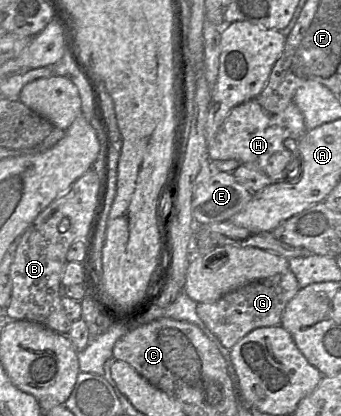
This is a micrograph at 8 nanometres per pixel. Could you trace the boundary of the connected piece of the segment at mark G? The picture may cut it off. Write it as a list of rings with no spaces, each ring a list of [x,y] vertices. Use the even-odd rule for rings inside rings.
[[[288,269],[240,286],[212,303],[197,303],[196,312],[221,343],[226,348],[231,349],[253,329],[281,324],[282,314],[287,303],[297,294],[299,289],[295,274]]]

